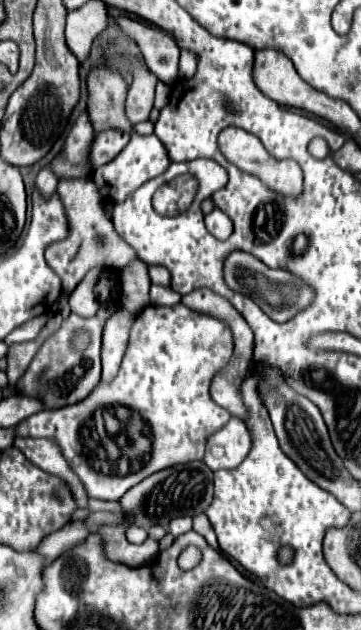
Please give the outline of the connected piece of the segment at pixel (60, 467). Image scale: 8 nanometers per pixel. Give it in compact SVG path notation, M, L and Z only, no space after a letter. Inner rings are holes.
M35 439L33 457L29 457L29 461L35 463L39 469L61 477L69 485L75 503L79 503L79 507L87 505L87 497L83 495L85 489L81 487L77 475L73 475L73 471L69 471L69 465L65 463L65 457L61 455L61 451L55 443L49 443L49 439Z

